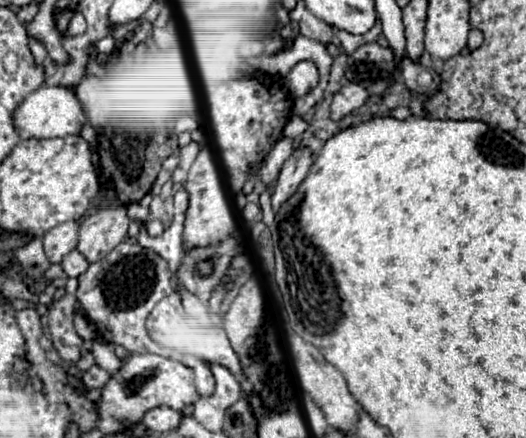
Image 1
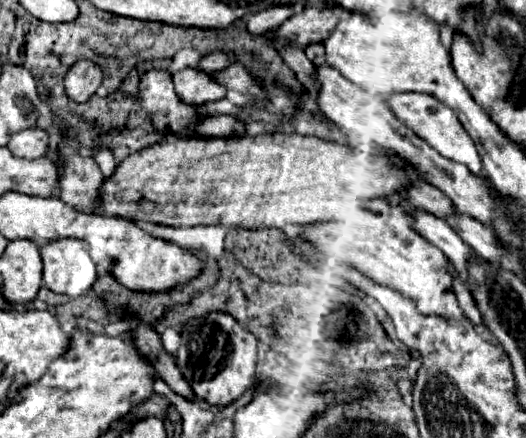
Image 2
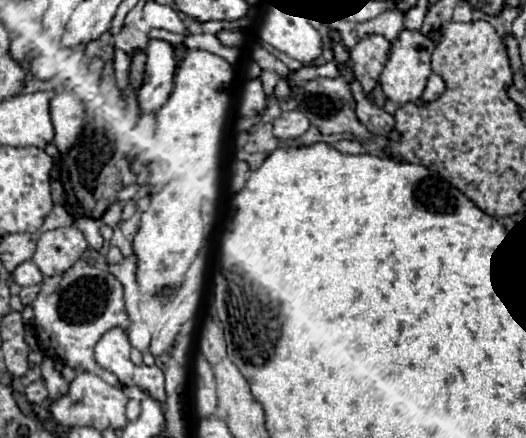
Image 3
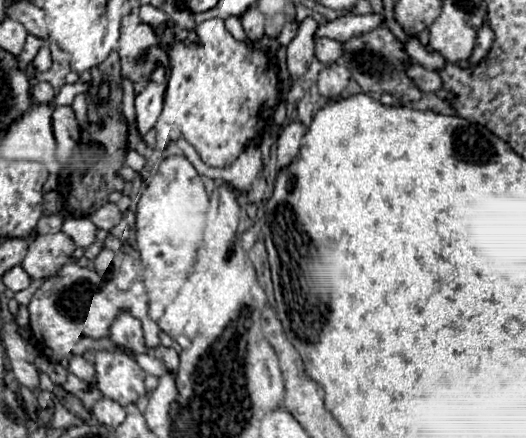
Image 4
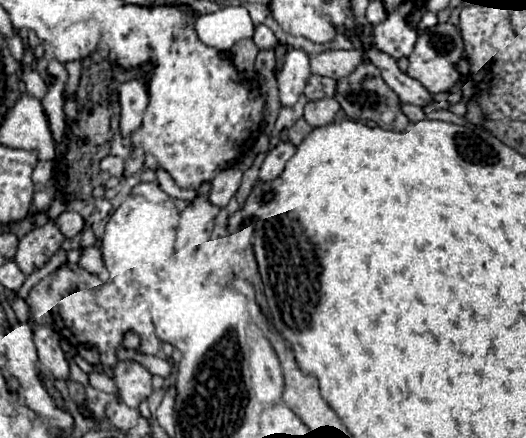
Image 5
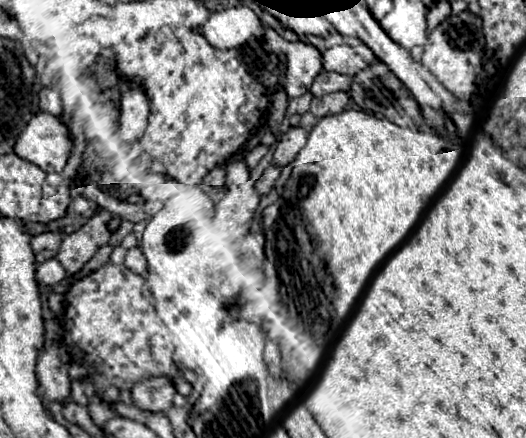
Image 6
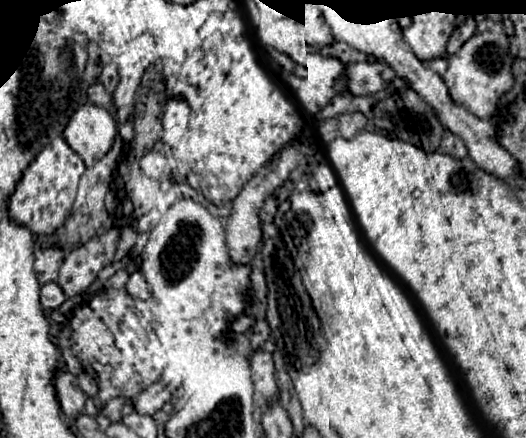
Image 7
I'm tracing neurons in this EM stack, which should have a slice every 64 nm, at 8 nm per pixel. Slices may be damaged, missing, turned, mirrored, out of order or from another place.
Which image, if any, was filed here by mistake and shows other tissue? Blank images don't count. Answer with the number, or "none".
2

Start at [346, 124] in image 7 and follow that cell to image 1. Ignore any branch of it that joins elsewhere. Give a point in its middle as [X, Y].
[349, 98]

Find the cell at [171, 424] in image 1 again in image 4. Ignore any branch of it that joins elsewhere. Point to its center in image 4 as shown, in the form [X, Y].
[111, 414]

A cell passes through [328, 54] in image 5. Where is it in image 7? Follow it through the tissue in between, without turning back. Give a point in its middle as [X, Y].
[366, 79]

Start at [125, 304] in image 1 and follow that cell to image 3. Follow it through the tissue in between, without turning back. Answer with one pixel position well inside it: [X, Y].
[75, 311]

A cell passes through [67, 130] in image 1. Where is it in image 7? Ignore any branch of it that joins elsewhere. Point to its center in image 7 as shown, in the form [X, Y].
[92, 131]

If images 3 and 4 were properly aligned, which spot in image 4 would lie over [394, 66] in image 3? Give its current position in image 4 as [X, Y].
[441, 22]

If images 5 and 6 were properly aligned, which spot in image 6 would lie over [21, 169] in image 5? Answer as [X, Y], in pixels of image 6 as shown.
[31, 183]

